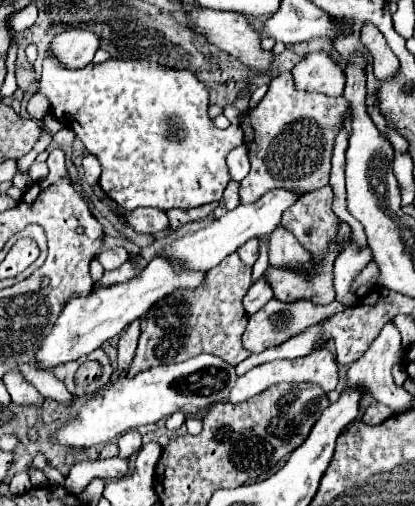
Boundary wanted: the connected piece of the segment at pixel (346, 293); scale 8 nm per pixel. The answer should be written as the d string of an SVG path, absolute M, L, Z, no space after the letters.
M355 240L349 242L349 246L341 252L341 256L335 262L335 280L333 280L339 302L343 304L353 302L351 284L371 260L373 260L371 248L359 248Z

